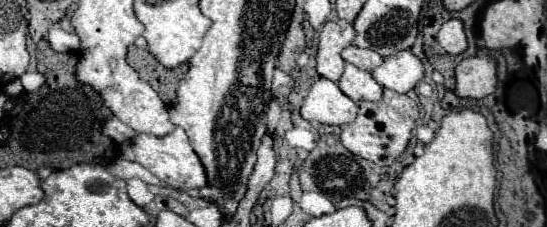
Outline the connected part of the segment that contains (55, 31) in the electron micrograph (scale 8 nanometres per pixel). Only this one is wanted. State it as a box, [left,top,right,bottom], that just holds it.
[46,26,80,52]

